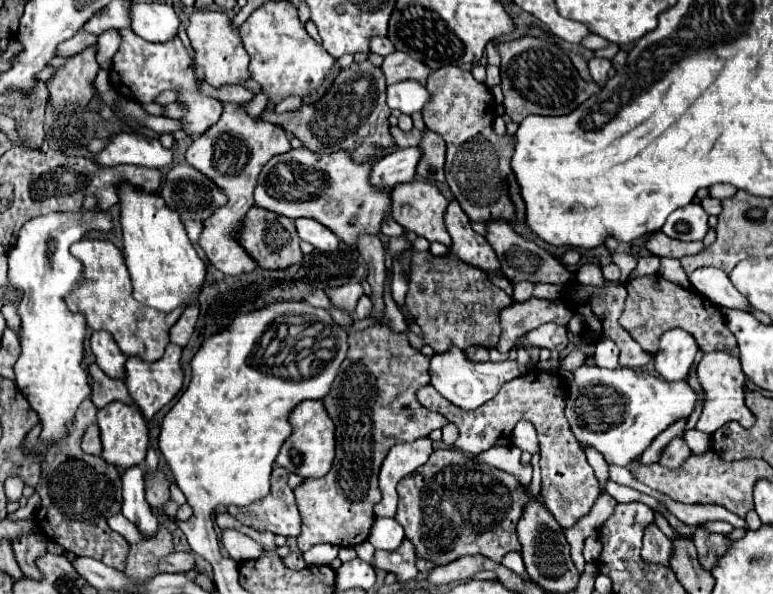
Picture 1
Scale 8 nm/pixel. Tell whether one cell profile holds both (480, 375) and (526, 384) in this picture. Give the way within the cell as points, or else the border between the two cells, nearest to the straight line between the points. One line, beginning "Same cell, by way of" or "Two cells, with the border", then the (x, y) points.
Two cells, with the border (430, 384), (453, 405), (461, 409), (475, 410), (493, 399), (507, 381), (524, 375), (528, 372), (529, 368)

